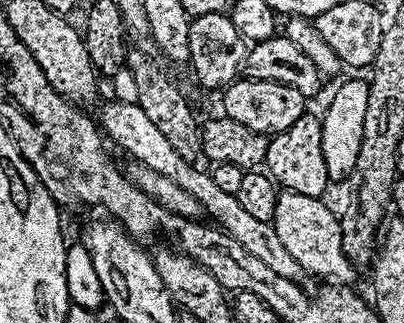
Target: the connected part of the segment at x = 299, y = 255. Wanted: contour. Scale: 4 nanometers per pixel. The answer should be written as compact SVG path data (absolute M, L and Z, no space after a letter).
M280 191L277 198L277 208L273 221L277 230L277 238L281 238L285 250L297 258L303 267L304 273L316 272L324 276L324 281L333 284L350 285L357 269L347 260L341 246L341 230L339 229L339 216L323 205L318 199L307 197L296 192Z

